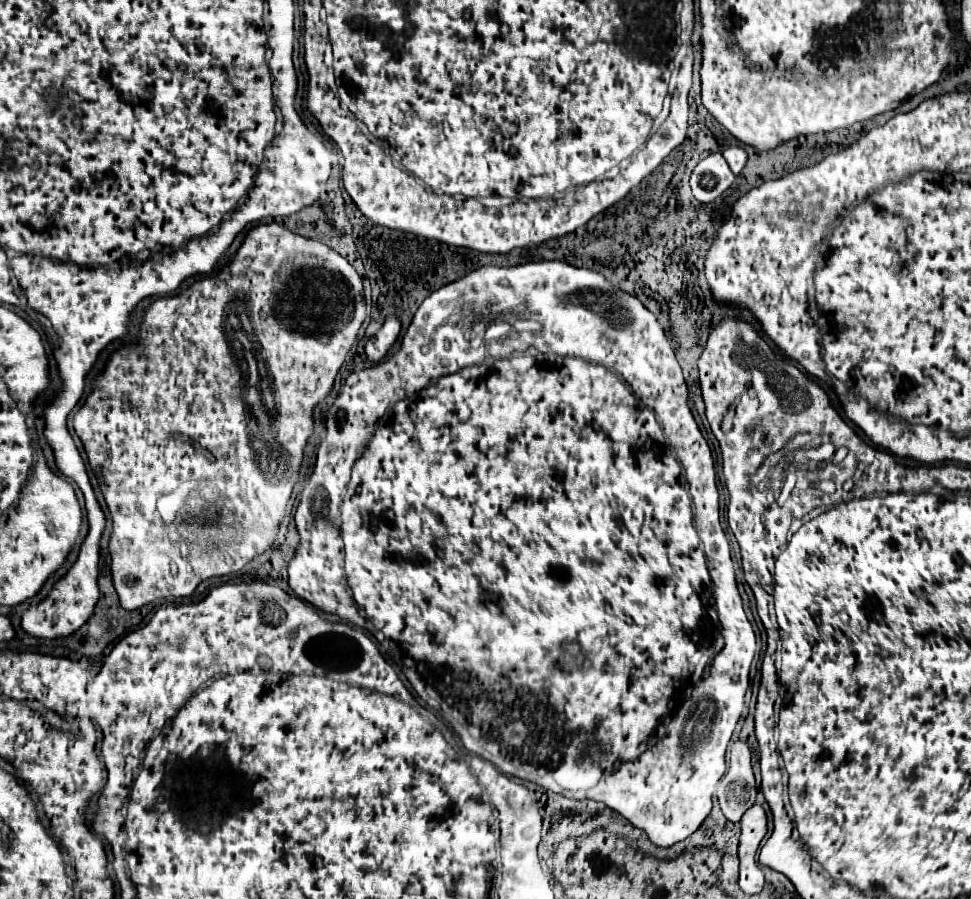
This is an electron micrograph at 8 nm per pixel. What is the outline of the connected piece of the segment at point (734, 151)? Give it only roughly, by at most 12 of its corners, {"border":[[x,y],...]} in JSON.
{"border":[[740,147],[722,151],[730,169],[738,175],[746,165],[746,151]]}

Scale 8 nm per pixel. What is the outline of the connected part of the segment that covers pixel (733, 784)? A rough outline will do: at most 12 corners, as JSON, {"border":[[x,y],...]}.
{"border":[[732,743],[730,769],[718,789],[728,821],[756,803],[750,749]]}

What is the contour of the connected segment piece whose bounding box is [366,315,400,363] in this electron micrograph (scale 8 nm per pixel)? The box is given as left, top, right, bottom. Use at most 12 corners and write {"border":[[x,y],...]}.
{"border":[[386,317],[366,341],[368,359],[382,361],[400,335],[400,319]]}

